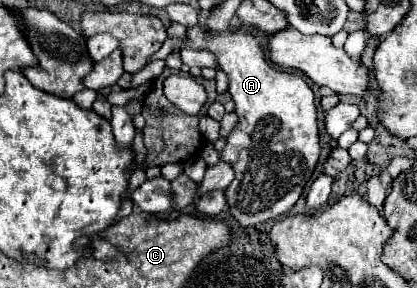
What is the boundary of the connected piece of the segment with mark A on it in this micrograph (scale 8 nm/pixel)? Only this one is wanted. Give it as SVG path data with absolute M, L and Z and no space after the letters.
M195 25L187 29L185 39L167 37L163 47L153 55L153 59L165 59L173 51L181 49L205 49L213 53L217 57L217 63L229 77L229 93L235 101L235 111L239 115L239 123L233 129L233 133L227 137L225 151L221 151L221 159L229 161L235 169L235 179L227 187L227 203L231 215L237 219L239 225L251 227L289 213L291 207L301 197L305 183L311 181L321 155L315 93L301 75L277 71L277 67L273 67L273 63L267 59L265 49L261 47L261 43L257 41L257 37L249 27L239 27L235 31L233 29L209 31L203 25Z

